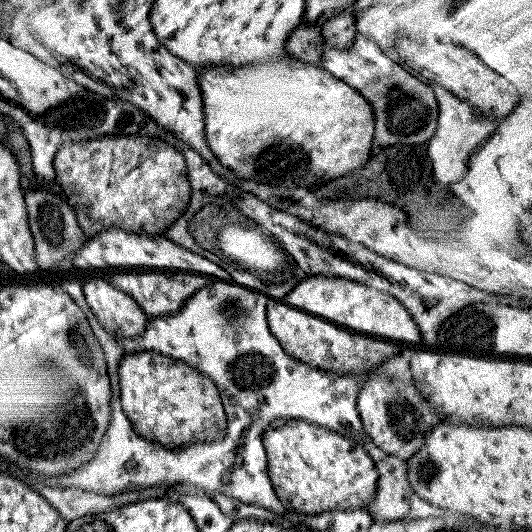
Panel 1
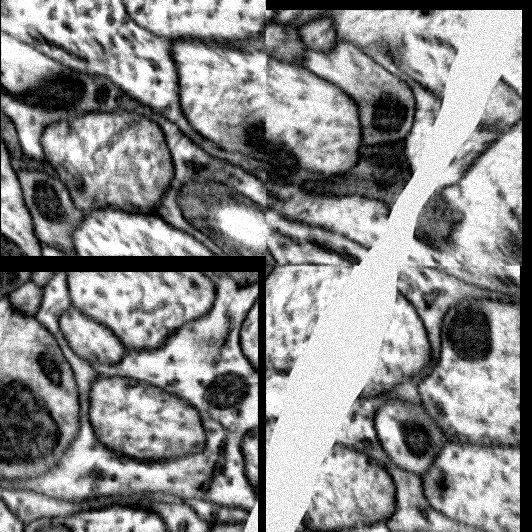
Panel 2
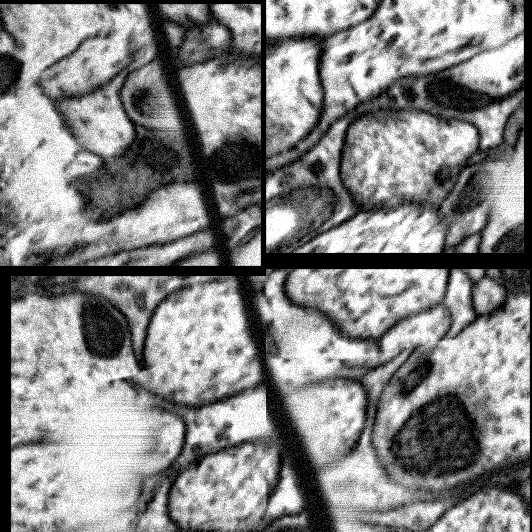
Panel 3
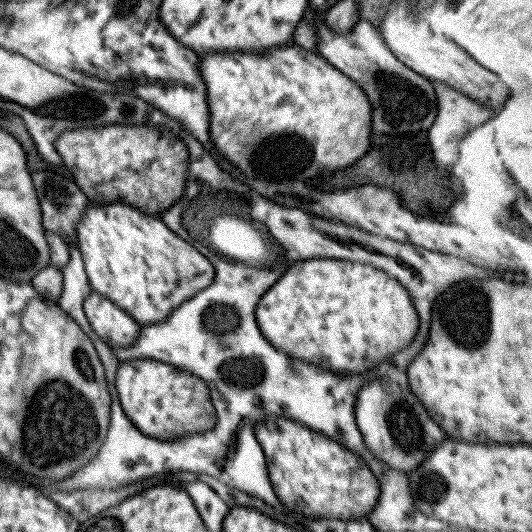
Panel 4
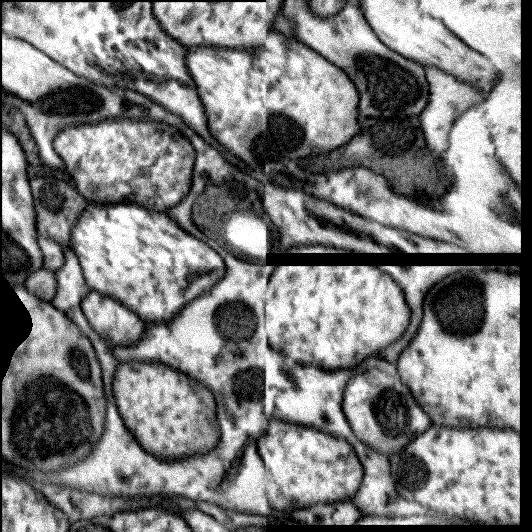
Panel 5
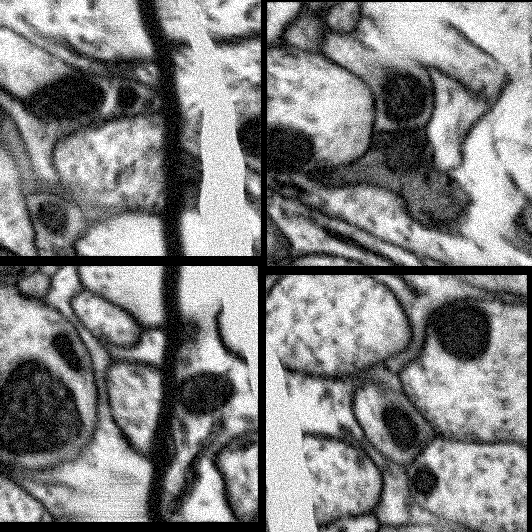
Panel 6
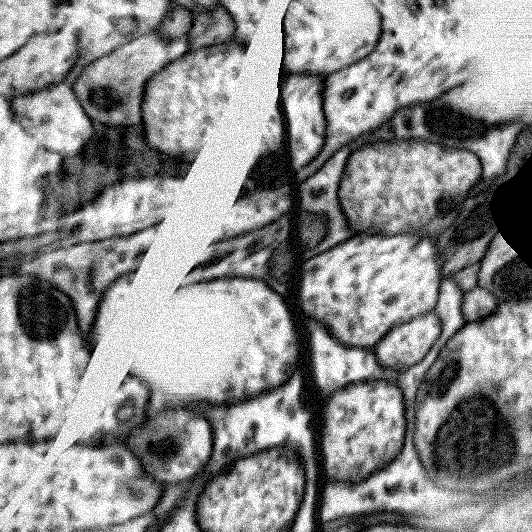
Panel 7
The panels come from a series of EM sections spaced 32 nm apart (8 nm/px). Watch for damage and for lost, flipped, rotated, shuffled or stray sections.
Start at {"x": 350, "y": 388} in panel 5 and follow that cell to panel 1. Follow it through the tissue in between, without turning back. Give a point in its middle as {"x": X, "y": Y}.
{"x": 393, "y": 414}

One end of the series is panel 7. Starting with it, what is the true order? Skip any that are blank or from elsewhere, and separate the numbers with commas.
7, 3, 2, 1, 6, 4, 5

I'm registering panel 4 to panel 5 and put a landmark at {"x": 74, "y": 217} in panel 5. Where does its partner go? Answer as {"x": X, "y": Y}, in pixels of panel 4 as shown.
{"x": 77, "y": 210}

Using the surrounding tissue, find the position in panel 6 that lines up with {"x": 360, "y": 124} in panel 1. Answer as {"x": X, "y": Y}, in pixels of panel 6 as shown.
{"x": 362, "y": 112}

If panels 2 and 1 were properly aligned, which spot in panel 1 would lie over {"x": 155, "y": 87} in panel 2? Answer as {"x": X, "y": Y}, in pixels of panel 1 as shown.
{"x": 182, "y": 116}

